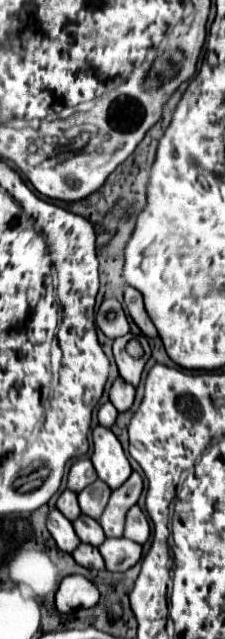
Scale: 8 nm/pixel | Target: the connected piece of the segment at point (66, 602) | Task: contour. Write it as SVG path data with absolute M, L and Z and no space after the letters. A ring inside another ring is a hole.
M65 576L55 594L59 612L71 612L75 608L91 608L99 600L99 590L85 576Z

